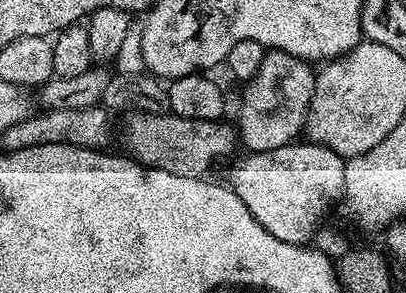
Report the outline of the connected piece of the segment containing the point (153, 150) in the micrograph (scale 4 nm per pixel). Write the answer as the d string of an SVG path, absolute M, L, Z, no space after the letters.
M130 112L125 115L126 123L120 126L120 136L126 140L129 157L143 166L160 168L164 172L176 172L176 176L206 178L214 161L222 162L234 149L239 149L240 139L235 127L226 120L184 119L167 112L143 114Z

